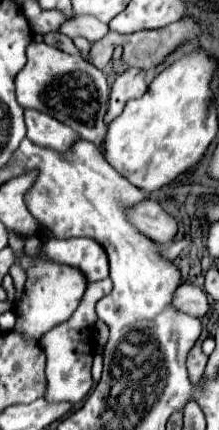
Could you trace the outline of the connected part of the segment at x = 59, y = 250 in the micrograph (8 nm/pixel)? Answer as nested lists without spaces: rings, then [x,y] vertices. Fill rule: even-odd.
[[[51,239],[47,243],[43,243],[39,257],[29,257],[25,255],[21,259],[21,269],[31,269],[31,265],[35,265],[35,261],[57,261],[61,265],[71,265],[71,267],[79,267],[79,271],[83,273],[87,283],[95,283],[101,279],[109,277],[109,261],[107,255],[103,251],[103,247],[93,241],[93,239]]]

